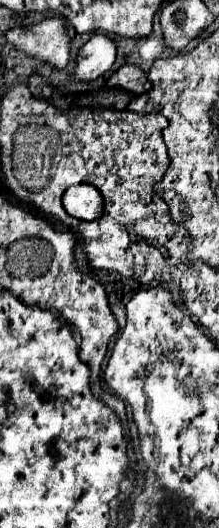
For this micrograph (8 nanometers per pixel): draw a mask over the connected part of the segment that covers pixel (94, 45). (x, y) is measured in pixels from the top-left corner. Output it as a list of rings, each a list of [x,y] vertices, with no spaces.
[[[92,35],[76,57],[76,79],[92,81],[104,75],[116,59],[116,43],[106,35]]]

